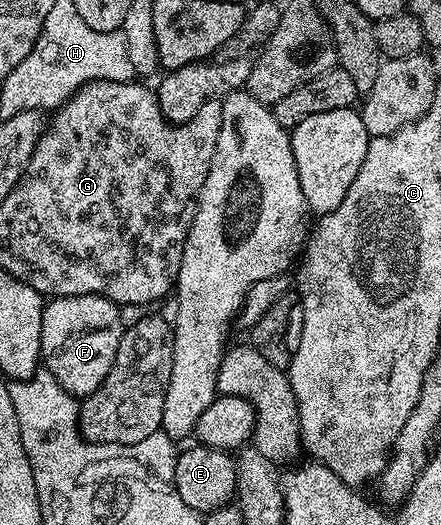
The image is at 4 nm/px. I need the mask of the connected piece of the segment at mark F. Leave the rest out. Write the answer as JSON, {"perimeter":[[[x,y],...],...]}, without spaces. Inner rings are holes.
{"perimeter":[[[95,293],[56,297],[42,306],[42,355],[45,372],[50,373],[75,399],[91,397],[114,366],[116,351],[124,332],[120,308]]]}

